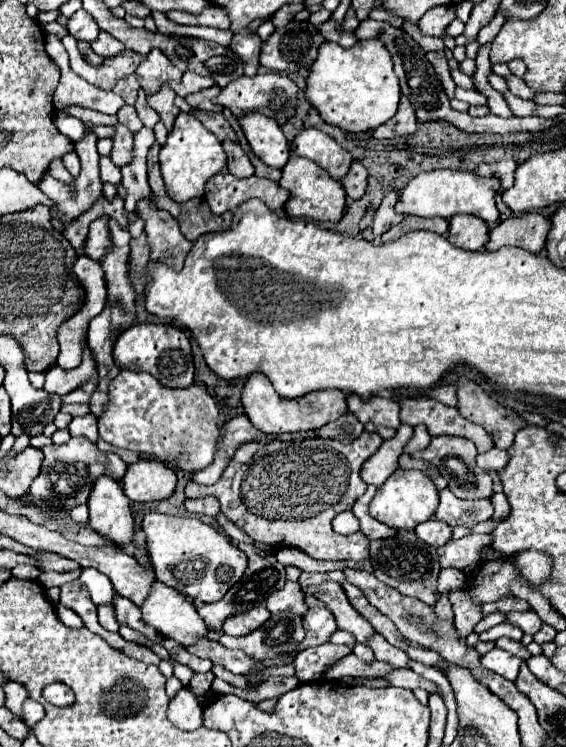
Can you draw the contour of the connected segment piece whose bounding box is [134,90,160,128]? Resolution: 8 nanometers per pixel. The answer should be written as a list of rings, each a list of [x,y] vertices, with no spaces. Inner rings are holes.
[[[138,90],[138,100],[136,100],[134,108],[136,108],[140,120],[144,122],[144,126],[148,126],[148,128],[154,128],[154,124],[160,120],[158,114],[146,104],[146,94],[144,94],[144,90]]]

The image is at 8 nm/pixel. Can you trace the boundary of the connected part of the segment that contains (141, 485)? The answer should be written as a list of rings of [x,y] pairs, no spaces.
[[[140,458],[128,466],[122,488],[132,502],[164,500],[176,488],[176,474],[168,464],[156,458]]]

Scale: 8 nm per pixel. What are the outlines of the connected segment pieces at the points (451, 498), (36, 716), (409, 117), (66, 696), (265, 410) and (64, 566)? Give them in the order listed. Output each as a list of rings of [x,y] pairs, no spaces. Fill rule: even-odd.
[[[448,488],[440,490],[440,506],[436,510],[436,518],[446,522],[448,526],[476,526],[478,522],[484,522],[492,518],[492,502],[490,498],[482,500],[460,500],[456,498]]]
[[[26,700],[26,702],[22,704],[22,720],[24,720],[28,726],[34,726],[42,716],[44,716],[44,708],[42,708],[38,702]]]
[[[402,98],[396,116],[386,122],[386,128],[390,128],[392,136],[406,136],[406,134],[412,134],[416,126],[418,126],[418,120],[414,116],[414,106],[410,104],[410,100]]]
[[[48,684],[42,696],[54,706],[70,706],[74,702],[74,692],[66,684]]]
[[[254,372],[254,376],[248,376],[244,390],[242,390],[242,406],[250,422],[266,432],[266,434],[284,434],[284,432],[300,432],[300,430],[316,430],[336,418],[340,418],[346,408],[346,394],[338,390],[322,390],[322,392],[308,392],[306,396],[300,396],[298,400],[286,400],[276,394],[274,386],[262,372]]]
[[[44,552],[44,554],[40,554],[40,556],[38,556],[38,562],[40,562],[40,570],[42,570],[42,572],[48,572],[48,570],[70,572],[70,570],[80,568],[74,560],[64,558],[64,556],[58,556],[58,554],[54,554],[54,552]]]

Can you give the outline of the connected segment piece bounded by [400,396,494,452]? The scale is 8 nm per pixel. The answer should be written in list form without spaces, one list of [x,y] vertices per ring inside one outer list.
[[[410,396],[402,398],[400,402],[400,420],[404,424],[416,426],[424,424],[430,432],[430,436],[450,434],[450,436],[462,436],[476,444],[478,452],[488,452],[494,444],[488,432],[482,426],[476,426],[468,420],[464,420],[456,408],[444,406],[442,402],[434,398],[424,396]]]

